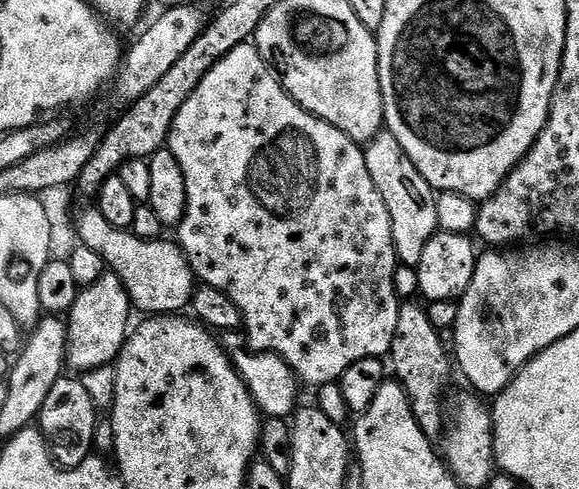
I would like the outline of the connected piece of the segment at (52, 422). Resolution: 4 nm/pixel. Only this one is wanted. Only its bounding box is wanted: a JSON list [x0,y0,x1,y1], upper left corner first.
[39,376,99,468]

